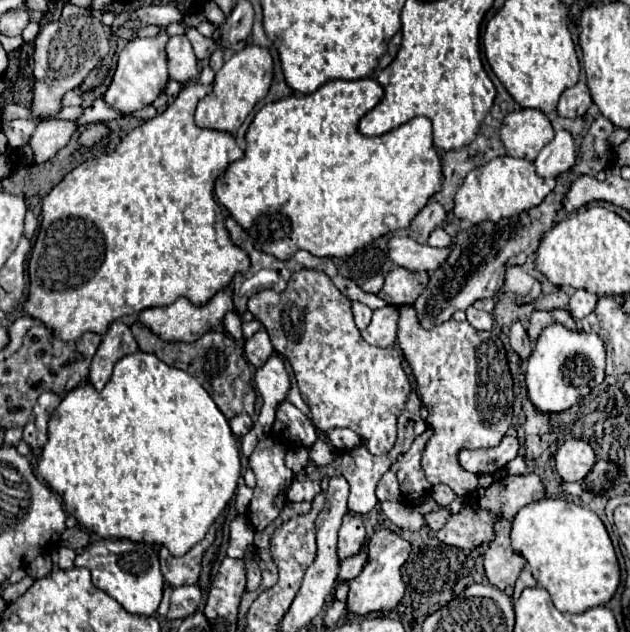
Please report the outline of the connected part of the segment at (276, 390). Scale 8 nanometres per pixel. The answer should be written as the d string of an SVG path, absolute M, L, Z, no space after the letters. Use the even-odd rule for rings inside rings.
M271 355L271 359L261 369L257 369L255 383L265 401L259 415L259 423L257 423L261 427L261 437L263 437L263 435L269 435L273 425L273 409L277 403L285 399L291 383L289 383L287 369L277 355Z

